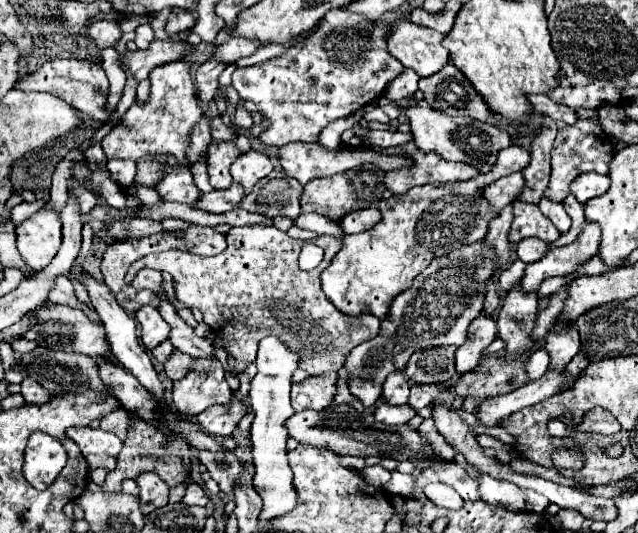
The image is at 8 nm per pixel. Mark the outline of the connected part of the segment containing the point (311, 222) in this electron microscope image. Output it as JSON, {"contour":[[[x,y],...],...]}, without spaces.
{"contour":[[[315,212],[299,214],[295,218],[295,226],[305,228],[305,230],[311,230],[315,234],[333,234],[333,236],[337,236],[341,232],[339,226],[335,226],[333,222],[329,222],[329,218],[321,216],[321,214],[315,214]]]}

